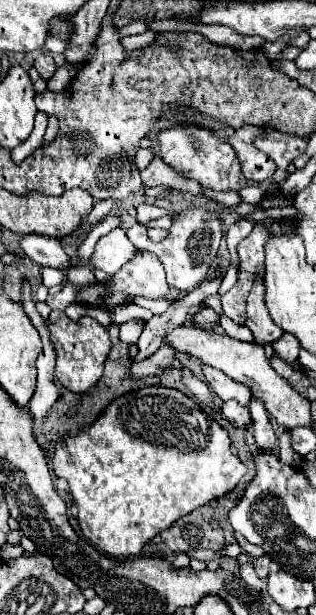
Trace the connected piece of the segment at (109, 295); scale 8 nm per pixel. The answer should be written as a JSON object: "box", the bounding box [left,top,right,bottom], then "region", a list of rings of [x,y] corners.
{"box":[46,252,168,310],"region":[[[138,252],[130,262],[126,262],[116,274],[114,274],[114,282],[112,284],[92,284],[86,288],[78,288],[78,286],[62,286],[62,290],[50,294],[46,298],[46,304],[52,310],[64,310],[68,304],[80,302],[80,304],[90,304],[90,306],[100,306],[100,308],[114,308],[118,304],[128,304],[130,296],[144,296],[144,298],[166,298],[168,296],[168,284],[166,284],[166,276],[164,276],[164,268],[160,264],[160,260],[156,258],[156,254],[152,252]]]}

